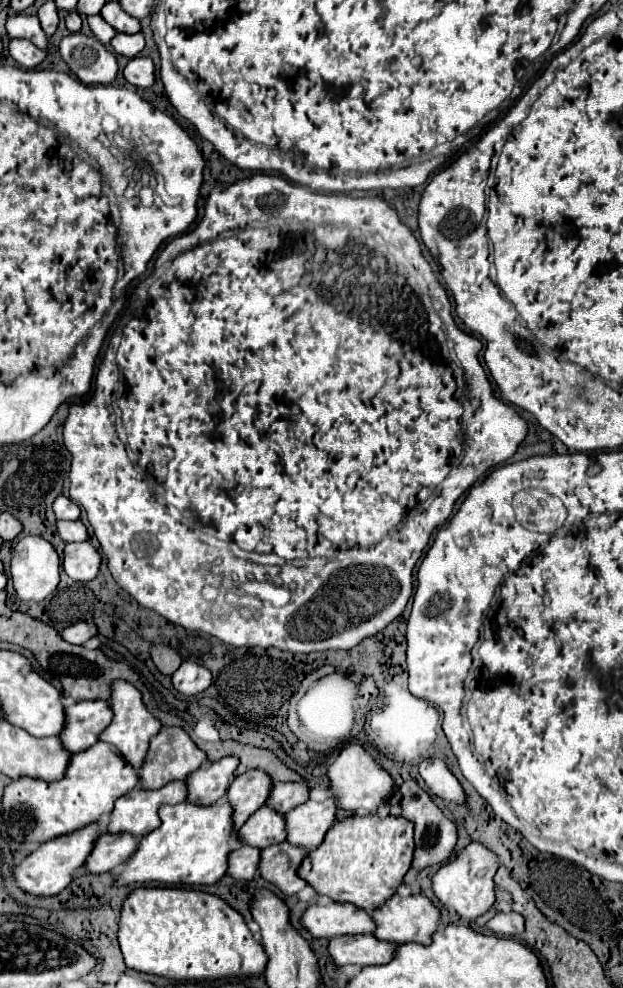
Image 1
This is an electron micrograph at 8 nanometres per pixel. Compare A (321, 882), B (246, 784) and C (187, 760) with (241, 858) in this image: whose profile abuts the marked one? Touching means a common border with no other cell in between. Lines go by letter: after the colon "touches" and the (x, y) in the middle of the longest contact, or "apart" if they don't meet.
A: apart
B: apart
C: apart

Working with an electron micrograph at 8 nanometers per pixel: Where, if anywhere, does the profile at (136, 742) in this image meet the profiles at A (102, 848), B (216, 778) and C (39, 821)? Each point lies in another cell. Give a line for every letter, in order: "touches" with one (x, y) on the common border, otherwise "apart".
A: apart
B: apart
C: touches (120, 753)

